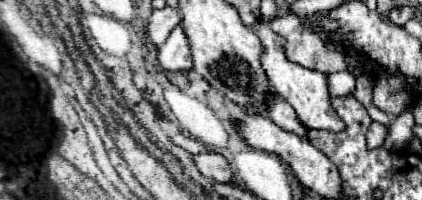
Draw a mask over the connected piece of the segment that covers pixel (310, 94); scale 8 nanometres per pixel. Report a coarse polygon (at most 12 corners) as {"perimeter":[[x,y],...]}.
{"perimeter":[[259,21],[261,65],[273,91],[309,129],[343,131],[327,73],[287,61],[283,39]]}

